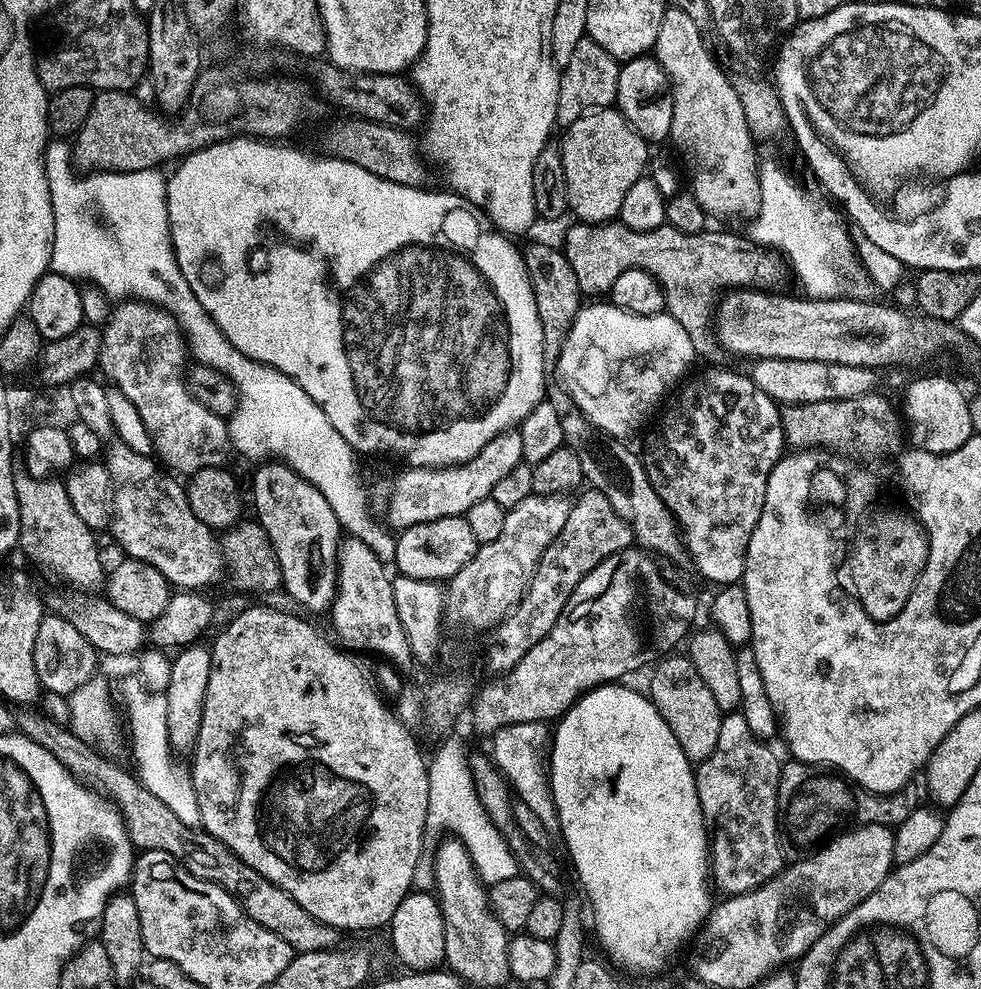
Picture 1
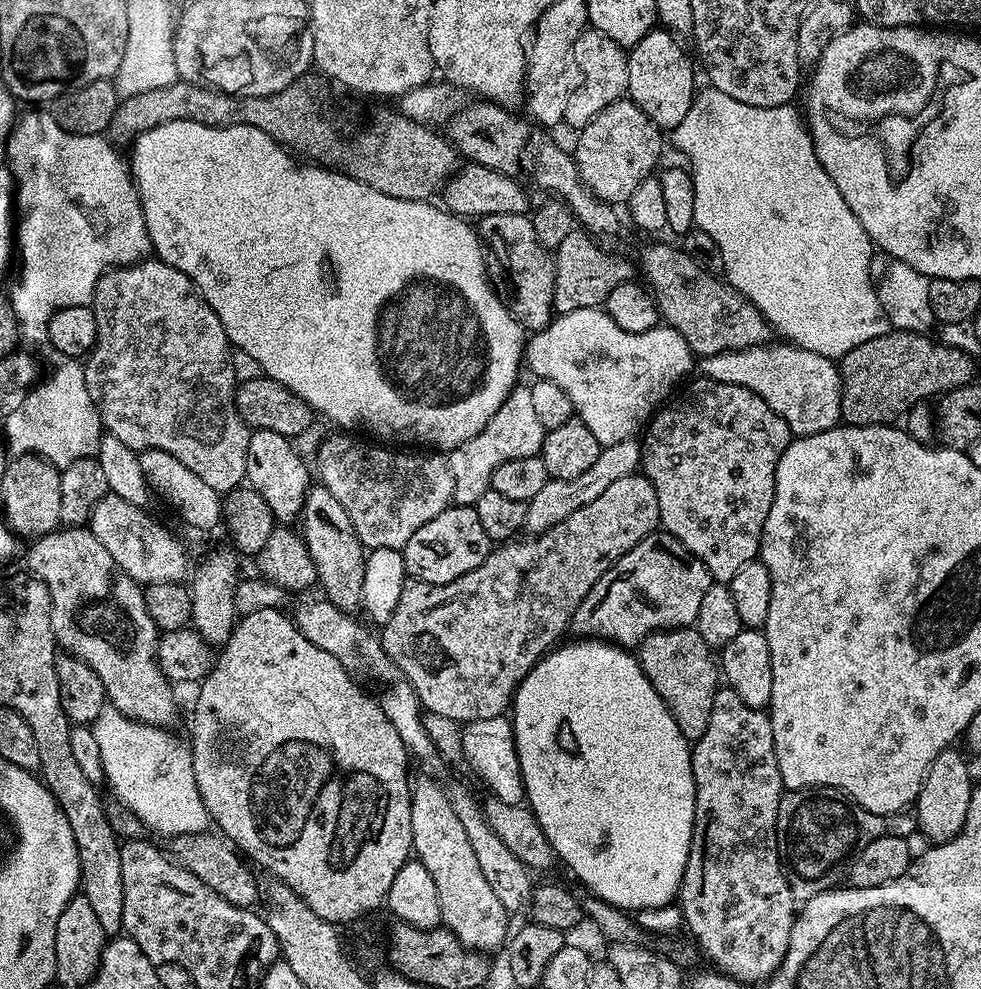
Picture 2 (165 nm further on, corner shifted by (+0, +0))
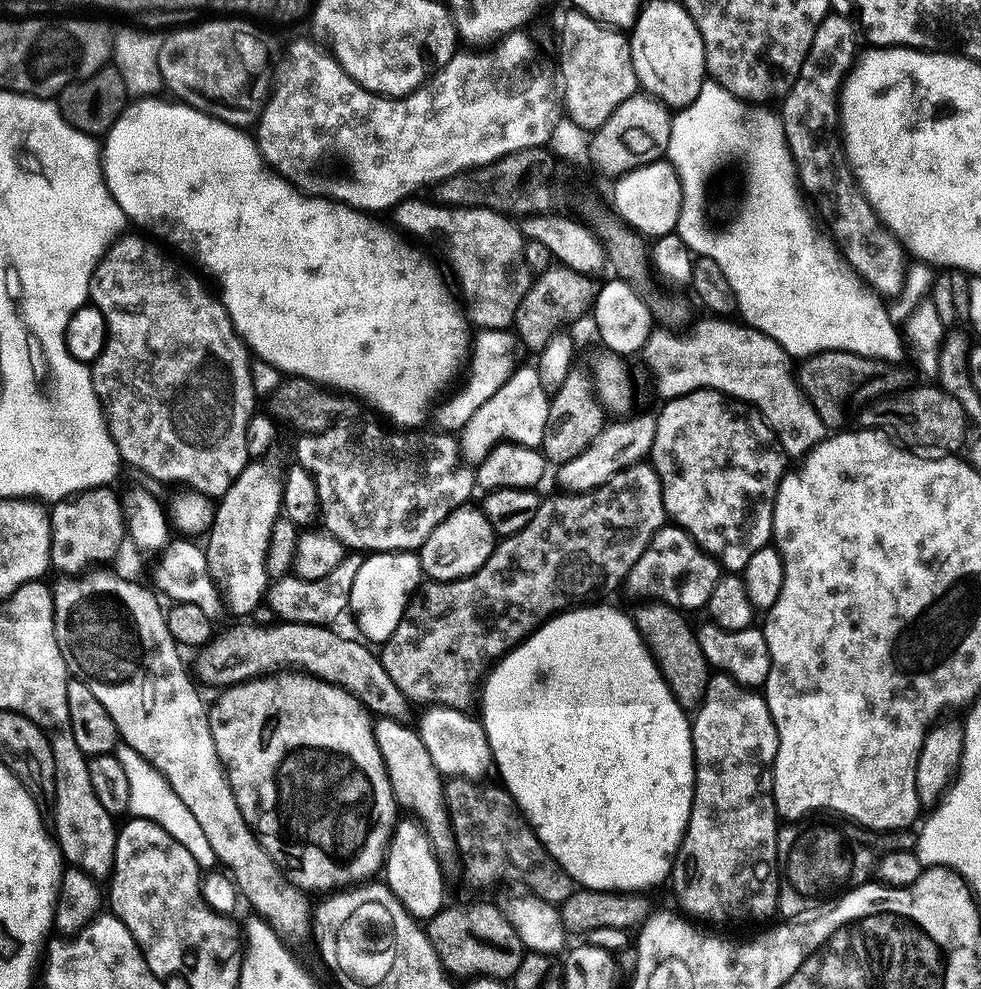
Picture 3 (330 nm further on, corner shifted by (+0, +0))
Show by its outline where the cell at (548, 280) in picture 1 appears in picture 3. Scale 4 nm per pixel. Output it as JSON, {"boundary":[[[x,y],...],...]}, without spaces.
{"boundary":[[[409,198],[400,201],[394,209],[396,224],[413,232],[420,240],[433,240],[448,248],[448,260],[452,268],[464,279],[464,300],[468,303],[466,316],[480,330],[508,330],[513,327],[516,311],[522,298],[528,293],[530,273],[524,265],[526,237],[519,227],[502,212],[490,210],[487,206],[445,206],[431,204],[428,200]]]}

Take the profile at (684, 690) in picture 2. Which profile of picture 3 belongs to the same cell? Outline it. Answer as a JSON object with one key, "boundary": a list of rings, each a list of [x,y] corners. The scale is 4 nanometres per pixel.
{"boundary":[[[651,598],[640,602],[636,609],[631,609],[630,615],[636,624],[636,629],[648,651],[652,653],[654,662],[668,684],[668,689],[674,694],[681,708],[695,710],[700,707],[700,700],[708,685],[710,665],[708,659],[696,645],[693,625],[688,625],[688,620],[679,608],[672,608],[663,604],[661,600]]]}

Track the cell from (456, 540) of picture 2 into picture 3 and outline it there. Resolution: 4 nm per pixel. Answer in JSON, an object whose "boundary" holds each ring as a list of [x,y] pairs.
{"boundary":[[[456,508],[445,520],[438,522],[418,549],[421,573],[428,580],[460,580],[482,567],[496,548],[498,537],[486,514],[479,508]]]}

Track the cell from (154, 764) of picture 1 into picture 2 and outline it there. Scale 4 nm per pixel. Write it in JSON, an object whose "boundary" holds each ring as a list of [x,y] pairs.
{"boundary":[[[111,704],[105,705],[102,714],[90,727],[97,739],[98,750],[101,751],[105,779],[114,788],[117,794],[115,797],[131,809],[149,829],[154,828],[169,837],[192,836],[209,829],[211,820],[201,794],[198,793],[191,749],[172,736],[169,729],[137,722]]]}

